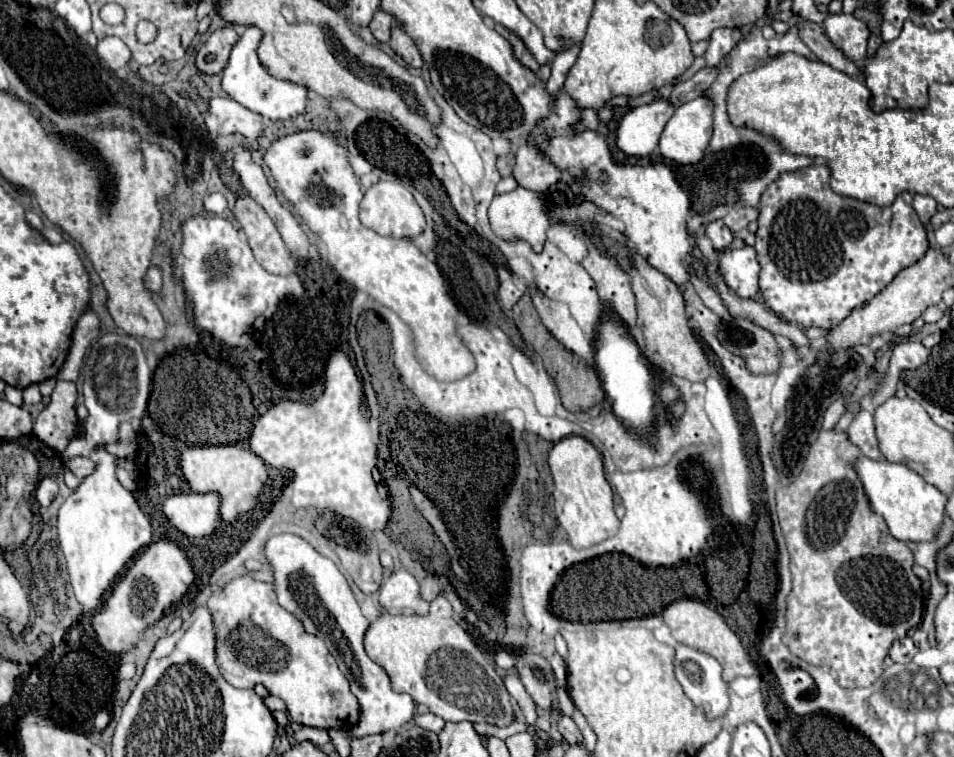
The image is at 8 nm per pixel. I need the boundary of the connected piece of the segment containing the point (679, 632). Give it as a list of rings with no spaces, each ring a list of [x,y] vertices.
[[[680,598],[680,602],[672,602],[664,608],[662,612],[664,616],[664,622],[670,626],[672,630],[672,636],[682,642],[682,644],[688,644],[688,646],[694,646],[698,650],[704,650],[708,654],[712,654],[724,668],[722,676],[726,682],[732,682],[736,680],[738,676],[752,676],[758,672],[756,664],[752,662],[752,658],[748,656],[748,652],[744,650],[740,638],[732,632],[732,628],[722,620],[722,616],[708,608],[704,602],[698,602],[698,600],[692,600],[692,598]]]

